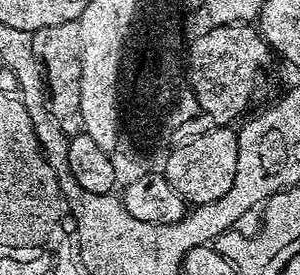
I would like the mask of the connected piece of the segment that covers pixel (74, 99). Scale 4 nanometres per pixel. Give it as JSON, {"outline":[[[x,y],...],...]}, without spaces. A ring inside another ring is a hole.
{"outline":[[[79,21],[54,23],[54,27],[42,27],[32,34],[34,55],[44,70],[48,110],[54,115],[54,123],[62,127],[67,137],[83,133],[81,114],[81,76],[82,76],[82,31]]]}

